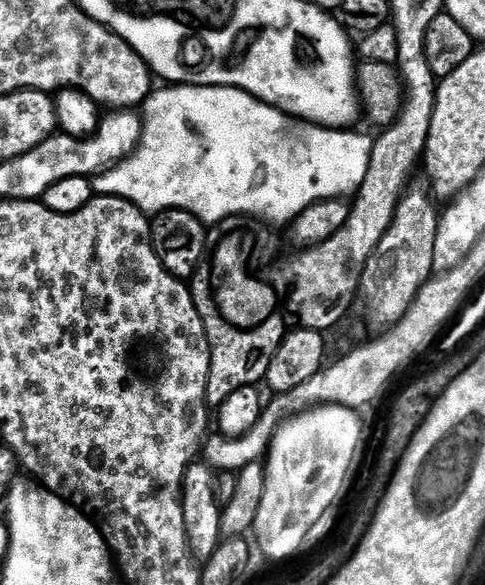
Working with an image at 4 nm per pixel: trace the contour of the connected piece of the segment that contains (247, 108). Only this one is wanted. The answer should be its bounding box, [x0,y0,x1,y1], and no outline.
[93,86,372,226]

